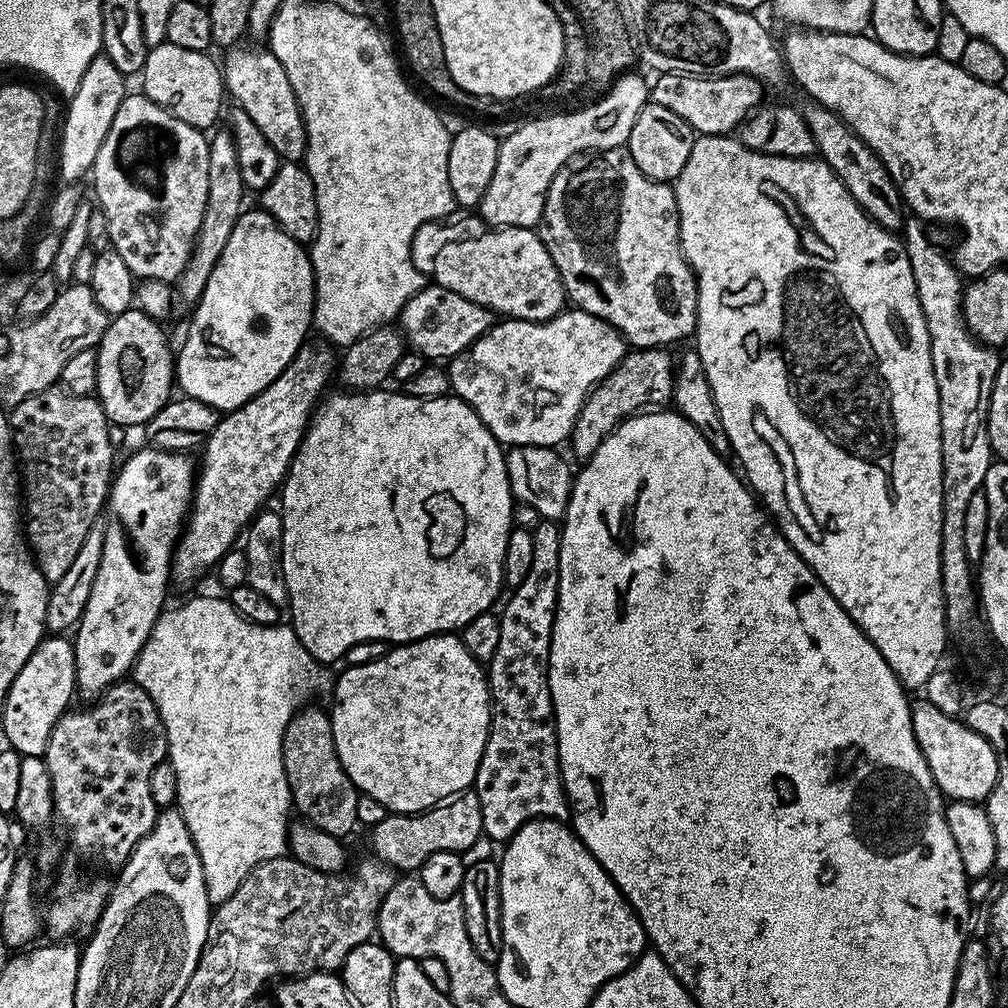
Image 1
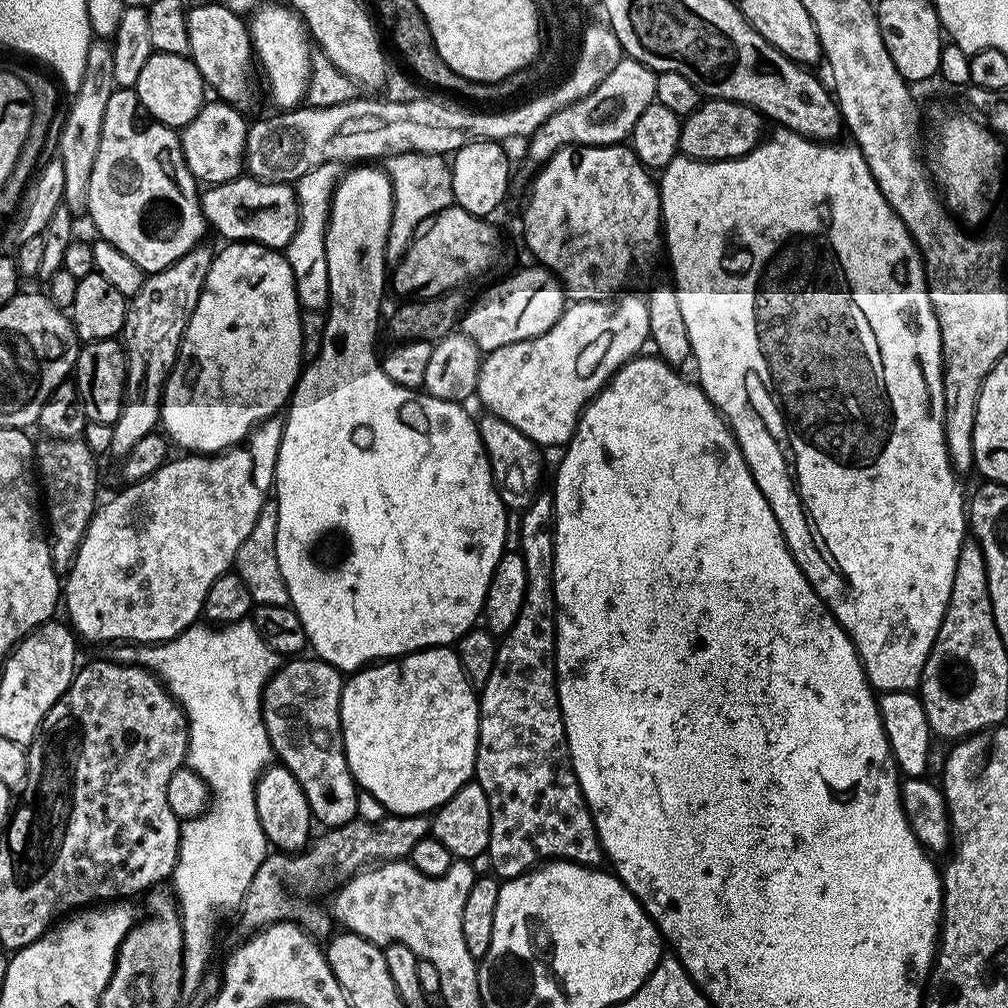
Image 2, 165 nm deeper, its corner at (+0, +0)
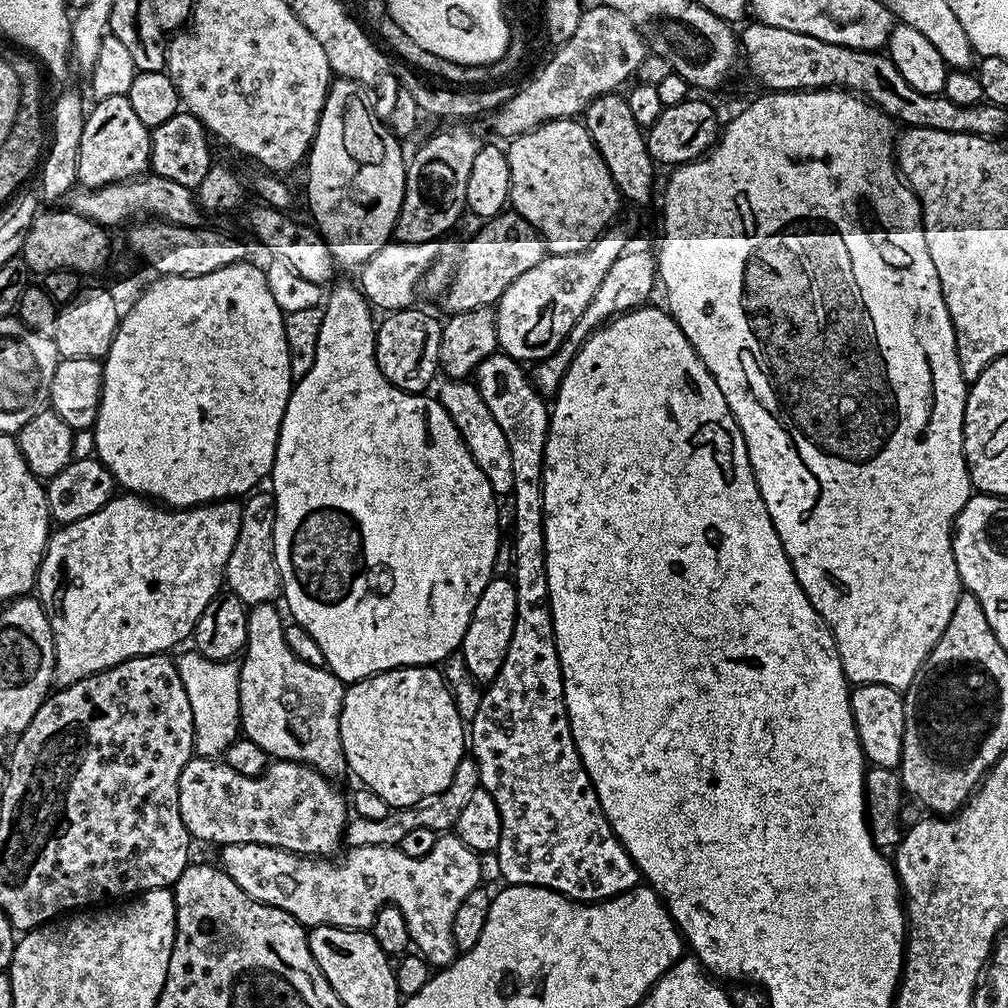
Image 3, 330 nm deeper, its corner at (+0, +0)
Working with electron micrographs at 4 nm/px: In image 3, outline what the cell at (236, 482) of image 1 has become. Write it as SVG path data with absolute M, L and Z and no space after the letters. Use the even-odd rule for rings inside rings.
M116 494L106 502L106 506L102 506L102 510L94 510L94 514L86 514L86 518L78 518L78 522L70 522L57 527L49 535L48 549L45 550L40 563L35 586L38 599L44 605L44 612L52 627L52 635L56 638L55 683L60 688L65 688L96 672L105 672L108 668L118 666L130 658L167 653L172 650L168 648L182 643L187 636L189 639L196 631L196 623L202 610L206 610L206 606L210 606L210 602L216 597L217 592L221 591L222 585L225 583L224 571L228 565L230 550L234 550L234 542L238 538L238 530L241 526L242 507L232 498L213 500L210 504L199 504L196 508L171 509L143 496Z

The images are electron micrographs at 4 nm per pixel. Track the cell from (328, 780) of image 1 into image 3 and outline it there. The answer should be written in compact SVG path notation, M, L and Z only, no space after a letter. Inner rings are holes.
M275 603L257 604L248 610L248 641L244 644L240 665L240 727L247 739L277 760L297 760L308 764L323 776L337 778L348 772L346 754L340 737L340 711L344 705L345 683L327 667L310 666L294 658L294 650L286 646L285 617L280 617Z

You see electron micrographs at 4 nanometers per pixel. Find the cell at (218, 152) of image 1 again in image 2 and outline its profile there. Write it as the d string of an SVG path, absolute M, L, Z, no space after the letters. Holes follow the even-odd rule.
M201 242L188 251L178 262L166 266L161 272L145 275L138 294L128 300L128 313L124 319L122 343L126 378L124 379L124 405L116 423L111 425L112 452L123 458L142 442L160 424L160 403L164 401L164 387L168 375L176 365L180 343L186 334L186 326L198 306L198 298L206 286L206 274L210 274L213 249Z

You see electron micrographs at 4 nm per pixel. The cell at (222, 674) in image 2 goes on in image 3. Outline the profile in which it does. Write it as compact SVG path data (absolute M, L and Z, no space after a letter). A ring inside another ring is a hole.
M189 650L178 656L176 669L182 678L182 686L186 686L190 710L194 714L195 751L204 758L216 758L227 753L241 731L239 663L232 660L211 660L201 652Z

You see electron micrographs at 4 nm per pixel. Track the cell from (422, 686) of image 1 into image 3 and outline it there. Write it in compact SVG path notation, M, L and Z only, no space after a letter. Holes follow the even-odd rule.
M413 666L411 668L392 668L389 672L378 672L375 676L368 676L349 684L344 690L344 705L340 711L340 737L342 750L346 754L348 772L360 779L363 787L374 790L378 798L382 798L392 808L411 808L413 804L423 804L433 799L439 792L450 786L454 770L466 756L466 724L461 720L458 710L454 706L454 698L450 694L448 684L444 680L443 671L436 666Z

